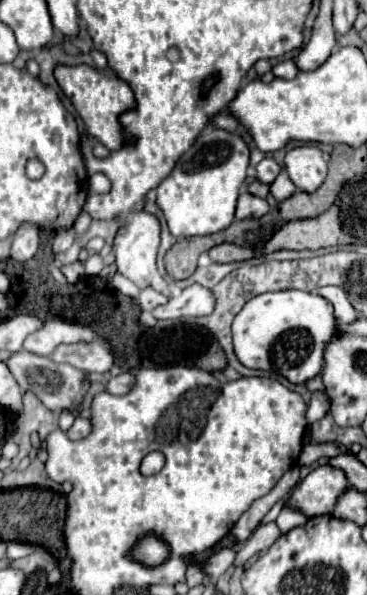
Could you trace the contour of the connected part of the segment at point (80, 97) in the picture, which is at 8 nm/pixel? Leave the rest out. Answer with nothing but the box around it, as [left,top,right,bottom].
[55,63,135,151]

